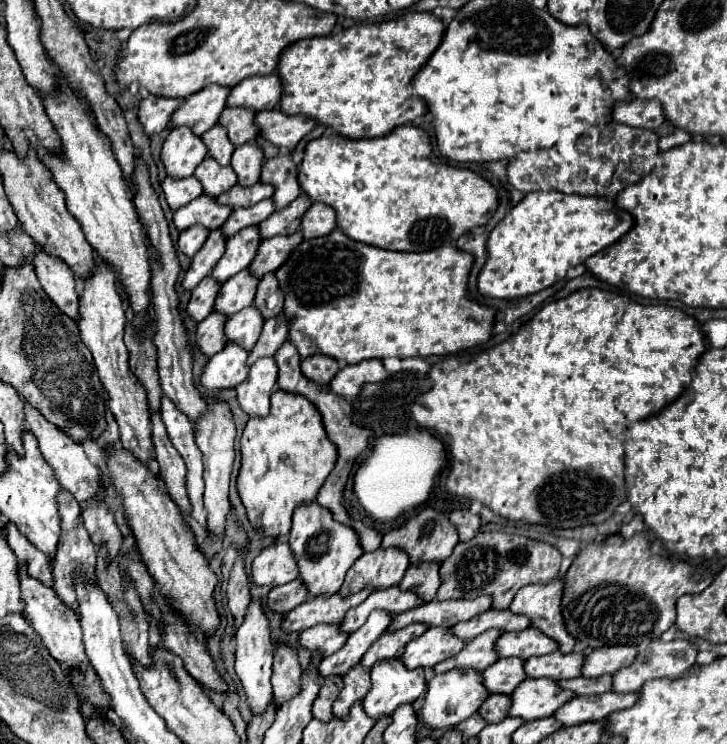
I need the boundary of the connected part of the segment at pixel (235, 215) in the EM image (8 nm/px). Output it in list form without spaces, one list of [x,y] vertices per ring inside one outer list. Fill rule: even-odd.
[[[263,199],[251,207],[239,207],[237,211],[231,213],[231,217],[225,221],[225,225],[221,227],[225,231],[227,237],[233,237],[235,233],[239,233],[243,227],[249,225],[259,225],[263,219],[267,219],[271,213],[275,211],[275,203],[273,199]]]

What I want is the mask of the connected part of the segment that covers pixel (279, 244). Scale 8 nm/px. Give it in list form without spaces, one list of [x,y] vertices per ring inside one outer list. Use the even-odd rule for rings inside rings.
[[[301,231],[295,235],[275,235],[271,239],[265,239],[257,251],[257,257],[249,265],[251,271],[255,271],[255,275],[259,277],[277,271],[291,257],[291,253],[301,245],[301,241],[303,241]]]

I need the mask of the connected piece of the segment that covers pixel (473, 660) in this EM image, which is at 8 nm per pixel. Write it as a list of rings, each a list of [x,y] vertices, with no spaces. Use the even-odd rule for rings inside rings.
[[[491,629],[491,631],[485,631],[483,635],[471,639],[471,643],[467,641],[465,647],[457,655],[453,655],[451,659],[439,663],[433,671],[443,673],[443,671],[455,669],[455,667],[485,671],[489,665],[493,665],[499,659],[495,643],[501,637],[501,633],[503,633],[501,629]]]

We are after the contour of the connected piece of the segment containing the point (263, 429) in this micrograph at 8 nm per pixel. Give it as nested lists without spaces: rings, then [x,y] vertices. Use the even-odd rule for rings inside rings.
[[[275,391],[269,415],[251,417],[241,437],[237,491],[247,509],[249,523],[271,537],[287,535],[295,507],[317,497],[321,483],[325,483],[335,463],[337,445],[327,437],[317,407],[303,395]]]

